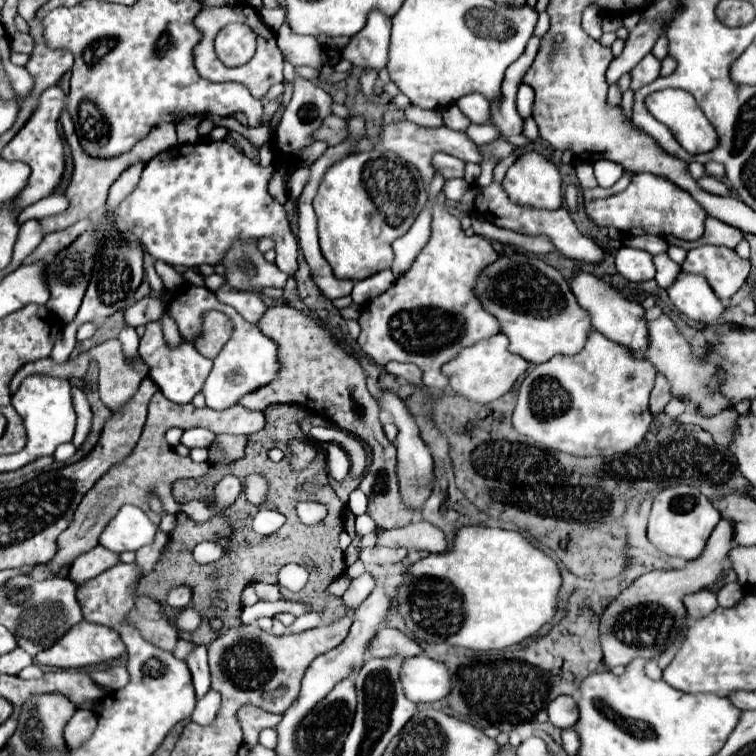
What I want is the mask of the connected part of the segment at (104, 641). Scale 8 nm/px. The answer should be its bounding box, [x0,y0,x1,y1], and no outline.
[37,622,125,668]

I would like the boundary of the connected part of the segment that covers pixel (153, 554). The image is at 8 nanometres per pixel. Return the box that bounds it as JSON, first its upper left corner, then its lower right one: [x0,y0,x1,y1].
[135,530,168,570]

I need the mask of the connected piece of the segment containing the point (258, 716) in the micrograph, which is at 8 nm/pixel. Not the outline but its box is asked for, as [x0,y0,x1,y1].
[239,706,281,748]

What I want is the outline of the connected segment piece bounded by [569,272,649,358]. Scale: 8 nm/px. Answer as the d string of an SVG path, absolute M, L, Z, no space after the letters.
M577 272L577 274L573 274L569 278L569 288L575 294L575 298L579 300L579 304L585 310L589 310L595 330L599 330L609 340L627 346L629 350L633 350L633 354L637 358L643 358L643 354L645 354L645 350L649 346L647 326L645 326L647 322L645 322L645 316L643 316L643 306L639 306L637 302L625 298L619 288L603 282L599 276L589 274L589 272Z

